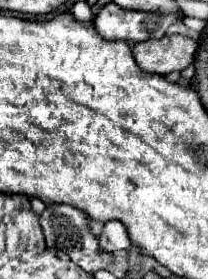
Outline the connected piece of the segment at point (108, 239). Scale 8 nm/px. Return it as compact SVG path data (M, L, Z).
M107 221L99 241L101 241L101 251L121 251L131 247L129 233L121 221Z

